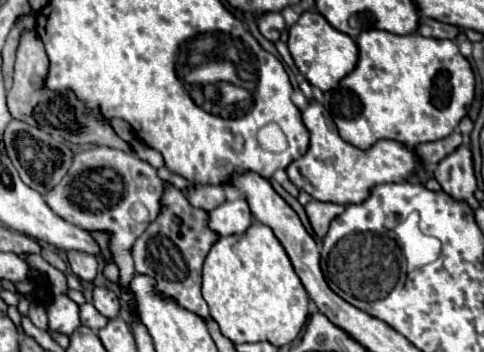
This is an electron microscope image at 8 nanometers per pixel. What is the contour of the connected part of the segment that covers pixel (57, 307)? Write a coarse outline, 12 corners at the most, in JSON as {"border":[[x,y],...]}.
{"border":[[67,295],[47,303],[49,329],[71,335],[79,305]]}

